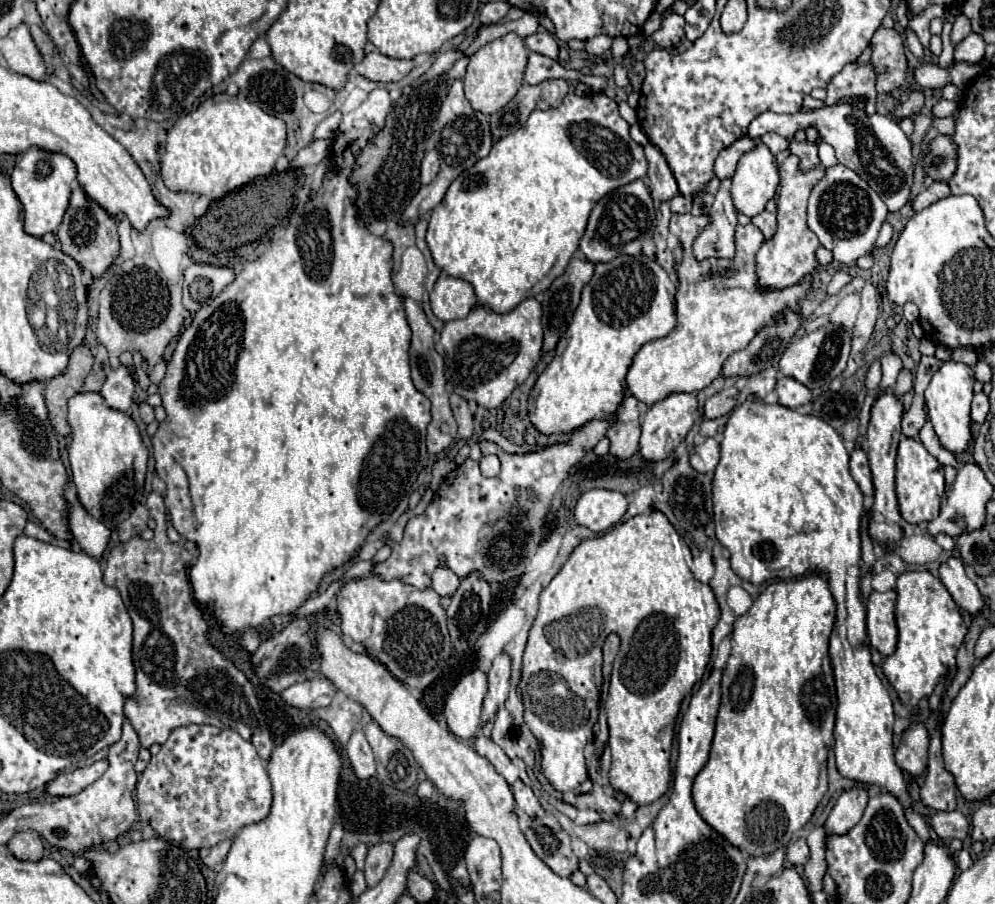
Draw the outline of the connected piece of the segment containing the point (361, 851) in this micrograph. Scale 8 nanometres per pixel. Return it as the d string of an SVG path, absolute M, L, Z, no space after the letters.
M359 844L351 853L357 870L363 870L365 867L365 859L368 853L368 847L366 844Z

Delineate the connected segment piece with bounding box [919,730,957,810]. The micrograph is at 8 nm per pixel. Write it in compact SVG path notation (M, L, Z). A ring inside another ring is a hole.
M939 730L935 732L929 744L927 776L925 776L925 784L919 790L919 800L923 802L923 806L933 810L955 810L957 788L953 776L943 768Z

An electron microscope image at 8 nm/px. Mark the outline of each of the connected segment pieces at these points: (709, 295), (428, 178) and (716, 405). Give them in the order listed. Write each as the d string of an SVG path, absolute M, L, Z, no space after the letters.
M671 216L669 230L683 242L683 264L677 266L677 326L665 338L645 344L633 358L627 372L627 390L639 402L653 406L665 400L669 394L699 392L707 388L723 368L723 362L737 350L743 350L751 338L767 324L773 324L773 316L785 308L799 310L801 300L809 290L811 276L805 276L801 284L787 290L761 292L755 276L755 252L763 242L763 234L755 224L737 226L735 242L737 252L733 260L697 262L691 254L693 238L709 222L707 216Z
M429 150L421 162L421 184L433 182L433 178L439 172L439 156L437 150Z
M725 388L725 390L713 394L713 396L707 398L707 402L705 402L703 418L711 420L711 418L719 418L719 416L723 416L723 414L729 414L729 412L735 408L737 396L739 396L739 390L735 390L735 388Z

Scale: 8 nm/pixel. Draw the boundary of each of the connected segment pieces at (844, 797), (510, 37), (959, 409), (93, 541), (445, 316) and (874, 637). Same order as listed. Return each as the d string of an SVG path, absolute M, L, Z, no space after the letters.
M855 786L851 790L843 792L825 822L825 838L833 836L833 834L837 834L837 836L847 834L861 820L867 800L869 800L869 796L867 796L865 788Z
M507 34L503 38L497 38L483 48L479 48L467 66L465 74L465 98L469 100L471 108L477 112L483 112L487 116L495 114L503 106L507 106L517 90L523 84L523 72L527 66L527 52L525 52L525 42L517 34Z
M945 362L931 378L925 390L927 416L933 424L933 430L945 450L951 454L963 454L971 444L971 400L973 400L975 372L965 364Z
M67 496L69 500L69 528L73 530L75 540L81 544L81 548L93 556L93 558L101 558L107 544L109 544L109 536L111 530L99 522L97 518L93 518L75 496Z
M439 276L431 292L431 310L441 322L465 318L477 304L475 290L469 282L453 276Z
M871 592L865 610L867 610L867 636L873 648L883 656L889 656L897 644L897 626L895 626L895 600L897 592Z

